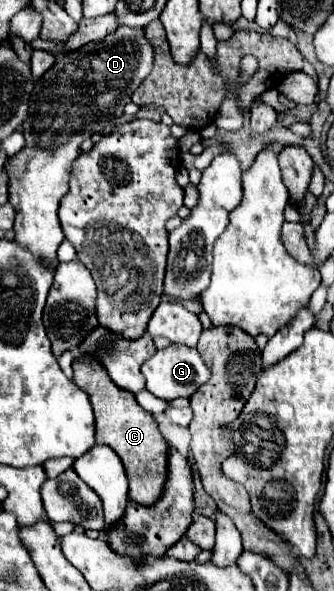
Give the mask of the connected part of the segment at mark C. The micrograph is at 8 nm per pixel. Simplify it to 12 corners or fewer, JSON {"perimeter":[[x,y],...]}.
{"perimeter":[[90,357],[72,363],[96,443],[122,459],[128,497],[154,505],[168,443],[130,391]]}

